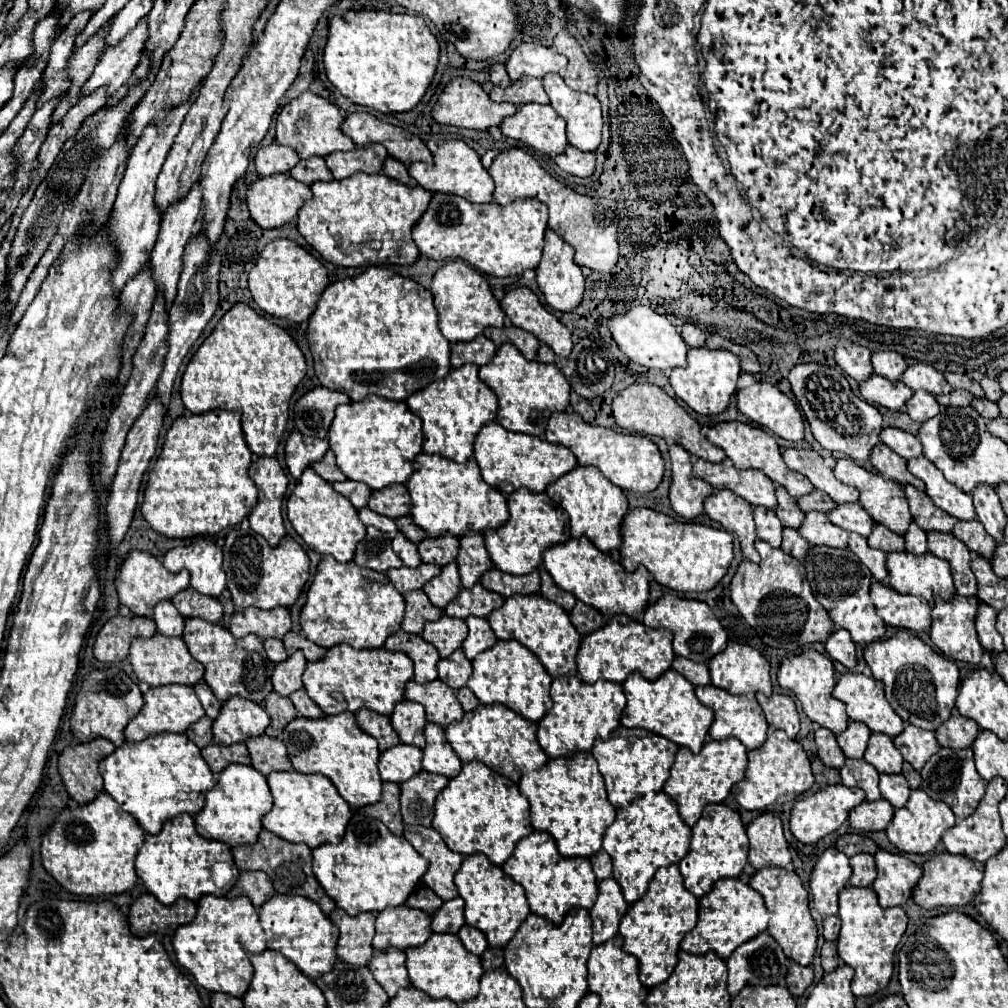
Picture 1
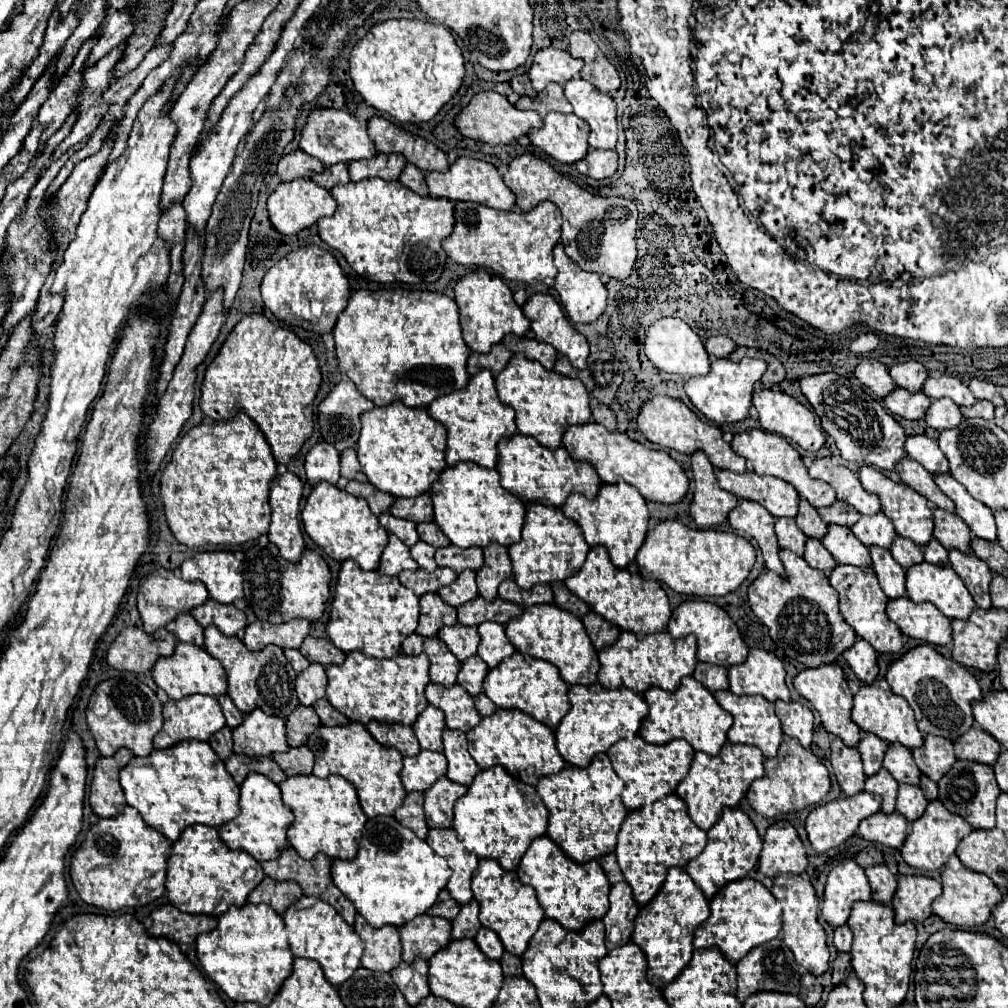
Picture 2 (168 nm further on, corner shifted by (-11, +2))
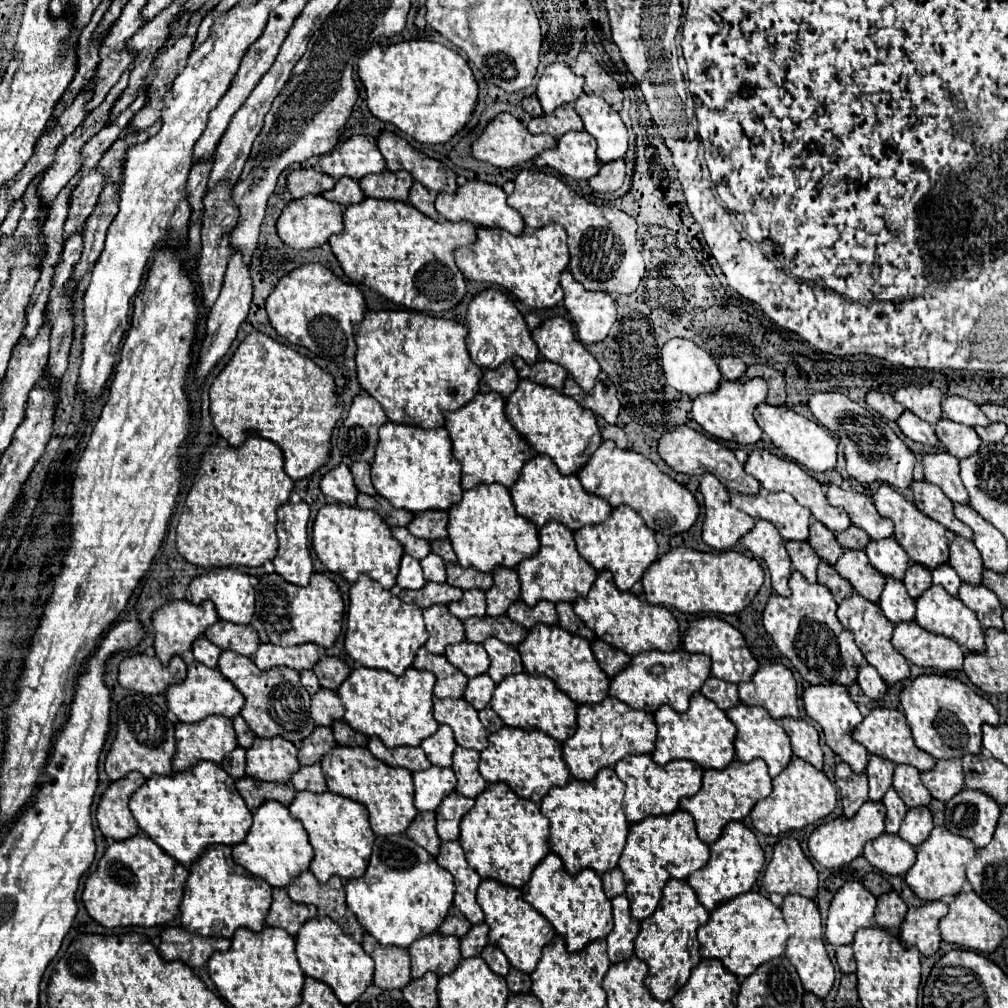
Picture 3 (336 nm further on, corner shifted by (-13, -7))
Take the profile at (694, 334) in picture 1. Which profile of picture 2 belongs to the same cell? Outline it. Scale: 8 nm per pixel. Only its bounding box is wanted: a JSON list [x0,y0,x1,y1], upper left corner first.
[705,335,735,357]

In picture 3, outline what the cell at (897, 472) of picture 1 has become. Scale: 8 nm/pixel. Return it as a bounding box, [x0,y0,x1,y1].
[911,482,973,540]

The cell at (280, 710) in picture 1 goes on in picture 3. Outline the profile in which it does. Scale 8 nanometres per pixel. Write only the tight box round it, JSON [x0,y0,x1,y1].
[299,726,337,766]

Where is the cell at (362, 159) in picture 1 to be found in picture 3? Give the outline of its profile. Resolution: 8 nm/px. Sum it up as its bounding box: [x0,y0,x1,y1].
[359,170,413,202]

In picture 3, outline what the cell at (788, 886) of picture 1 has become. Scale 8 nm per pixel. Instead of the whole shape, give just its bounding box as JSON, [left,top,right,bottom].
[783,894,835,998]

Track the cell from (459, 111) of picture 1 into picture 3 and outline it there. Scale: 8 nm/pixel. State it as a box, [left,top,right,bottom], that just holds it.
[473,114,557,168]

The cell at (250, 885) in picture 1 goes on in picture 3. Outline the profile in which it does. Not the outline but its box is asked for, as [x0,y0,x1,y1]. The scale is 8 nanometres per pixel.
[267,888,315,936]

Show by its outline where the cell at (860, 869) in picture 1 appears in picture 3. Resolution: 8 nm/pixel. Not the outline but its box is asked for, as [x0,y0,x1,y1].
[875,892,907,930]

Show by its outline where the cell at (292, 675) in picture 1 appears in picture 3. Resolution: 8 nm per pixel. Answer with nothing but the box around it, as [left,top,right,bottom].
[311,688,345,726]

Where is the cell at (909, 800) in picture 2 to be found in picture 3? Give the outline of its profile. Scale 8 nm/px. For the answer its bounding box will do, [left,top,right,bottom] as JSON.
[899,808,933,848]

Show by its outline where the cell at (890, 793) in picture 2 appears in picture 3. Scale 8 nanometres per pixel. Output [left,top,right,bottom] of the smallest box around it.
[883,788,907,834]

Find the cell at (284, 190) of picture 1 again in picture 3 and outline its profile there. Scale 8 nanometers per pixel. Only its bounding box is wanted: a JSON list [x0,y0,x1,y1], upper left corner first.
[277,196,343,250]

